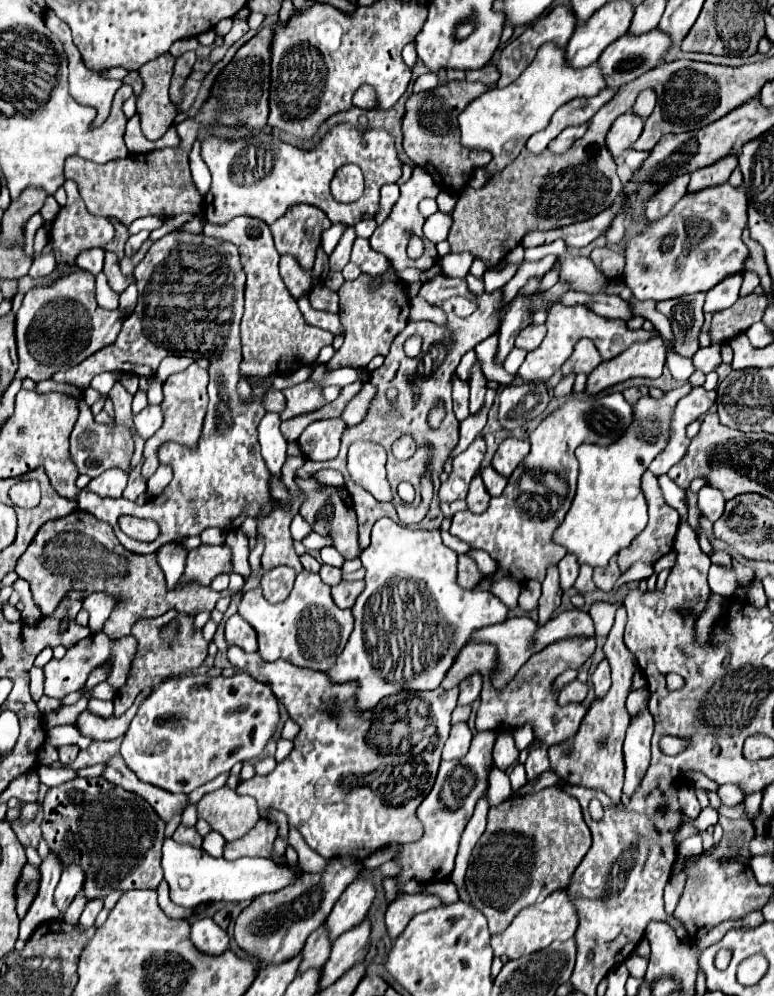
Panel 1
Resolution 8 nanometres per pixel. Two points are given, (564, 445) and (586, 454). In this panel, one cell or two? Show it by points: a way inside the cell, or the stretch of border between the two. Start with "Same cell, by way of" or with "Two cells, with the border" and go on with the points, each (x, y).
Two cells, with the border (578, 477), (579, 463), (575, 456), (575, 450), (583, 444), (608, 446), (616, 439), (619, 439), (625, 428), (631, 423), (631, 407)

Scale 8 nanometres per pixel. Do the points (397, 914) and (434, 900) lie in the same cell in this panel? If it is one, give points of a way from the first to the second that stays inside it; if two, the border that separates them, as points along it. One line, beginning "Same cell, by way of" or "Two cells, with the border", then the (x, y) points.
Same cell, by way of (417, 903)

